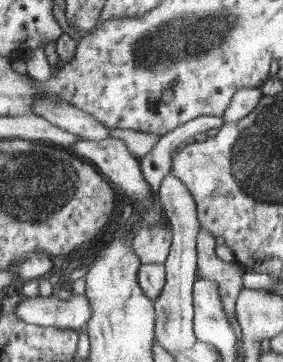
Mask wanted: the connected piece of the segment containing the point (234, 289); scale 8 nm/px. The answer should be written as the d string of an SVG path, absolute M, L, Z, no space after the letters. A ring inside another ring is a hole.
M201 229L197 236L198 272L199 276L207 280L214 280L219 285L223 306L227 317L233 324L236 314L236 302L244 289L246 268L241 264L225 262L217 256L217 240L210 230Z

